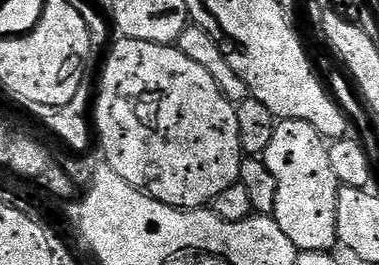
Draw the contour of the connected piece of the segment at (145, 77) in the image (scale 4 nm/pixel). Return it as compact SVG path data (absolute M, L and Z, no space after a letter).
M131 37L118 39L118 42L111 47L110 54L106 57L106 66L102 69L102 86L98 89L98 97L96 93L92 121L96 126L97 140L98 137L102 140L102 149L106 152L105 164L112 171L116 171L116 175L120 175L120 179L132 183L132 187L145 191L149 197L156 198L160 203L170 205L174 209L193 211L209 206L216 199L216 195L220 195L227 187L239 184L238 176L242 170L244 154L240 143L240 123L235 102L226 98L220 91L216 79L212 79L212 75L208 75L208 71L204 71L204 67L192 63L192 59L188 59L188 55L184 55L174 45L157 45Z

